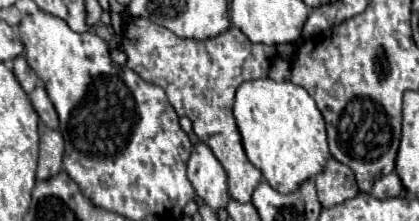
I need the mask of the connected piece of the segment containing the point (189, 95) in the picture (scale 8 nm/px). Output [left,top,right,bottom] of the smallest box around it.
[122,17,276,203]

